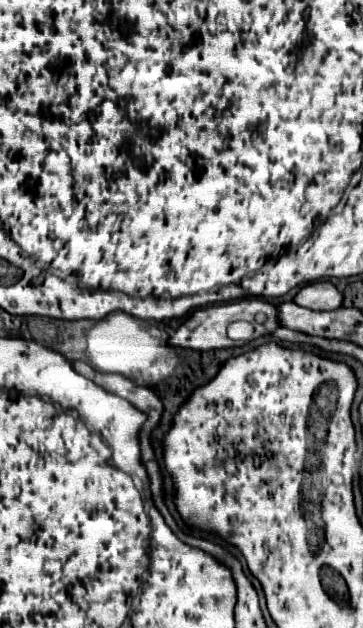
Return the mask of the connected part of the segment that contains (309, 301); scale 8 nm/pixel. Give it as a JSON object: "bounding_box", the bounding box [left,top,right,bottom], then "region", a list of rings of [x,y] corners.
{"bounding_box":[294,282,342,310],"region":[[[312,282],[296,294],[294,302],[310,310],[336,310],[342,304],[342,294],[332,282]]]}

